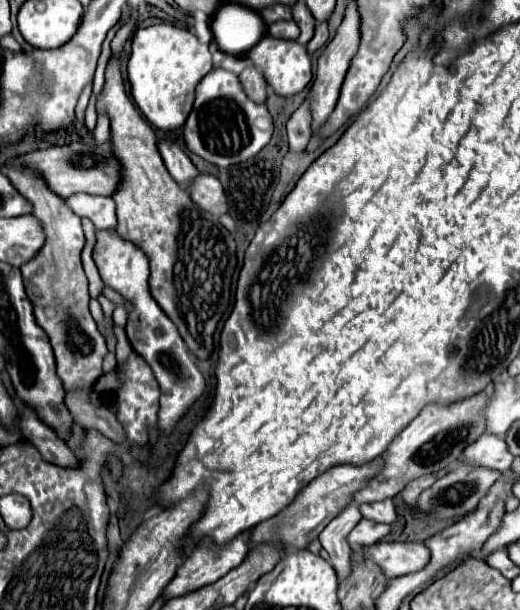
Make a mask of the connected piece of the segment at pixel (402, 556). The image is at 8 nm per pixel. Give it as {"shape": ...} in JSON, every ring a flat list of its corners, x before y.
{"shape":[[380,542,364,546,364,558,378,564,388,580,422,570,430,560,424,542]]}

